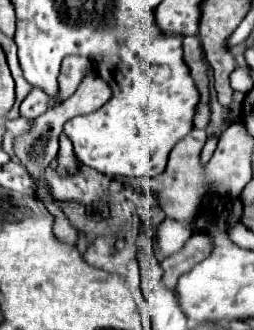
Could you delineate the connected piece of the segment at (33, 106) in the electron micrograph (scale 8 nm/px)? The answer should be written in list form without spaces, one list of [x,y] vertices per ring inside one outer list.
[[[33,88],[29,94],[27,94],[27,98],[21,102],[21,106],[19,106],[19,114],[23,116],[23,118],[27,118],[27,120],[31,120],[31,118],[37,118],[39,114],[43,114],[43,112],[47,112],[49,108],[45,108],[45,92],[41,92],[39,88]]]

